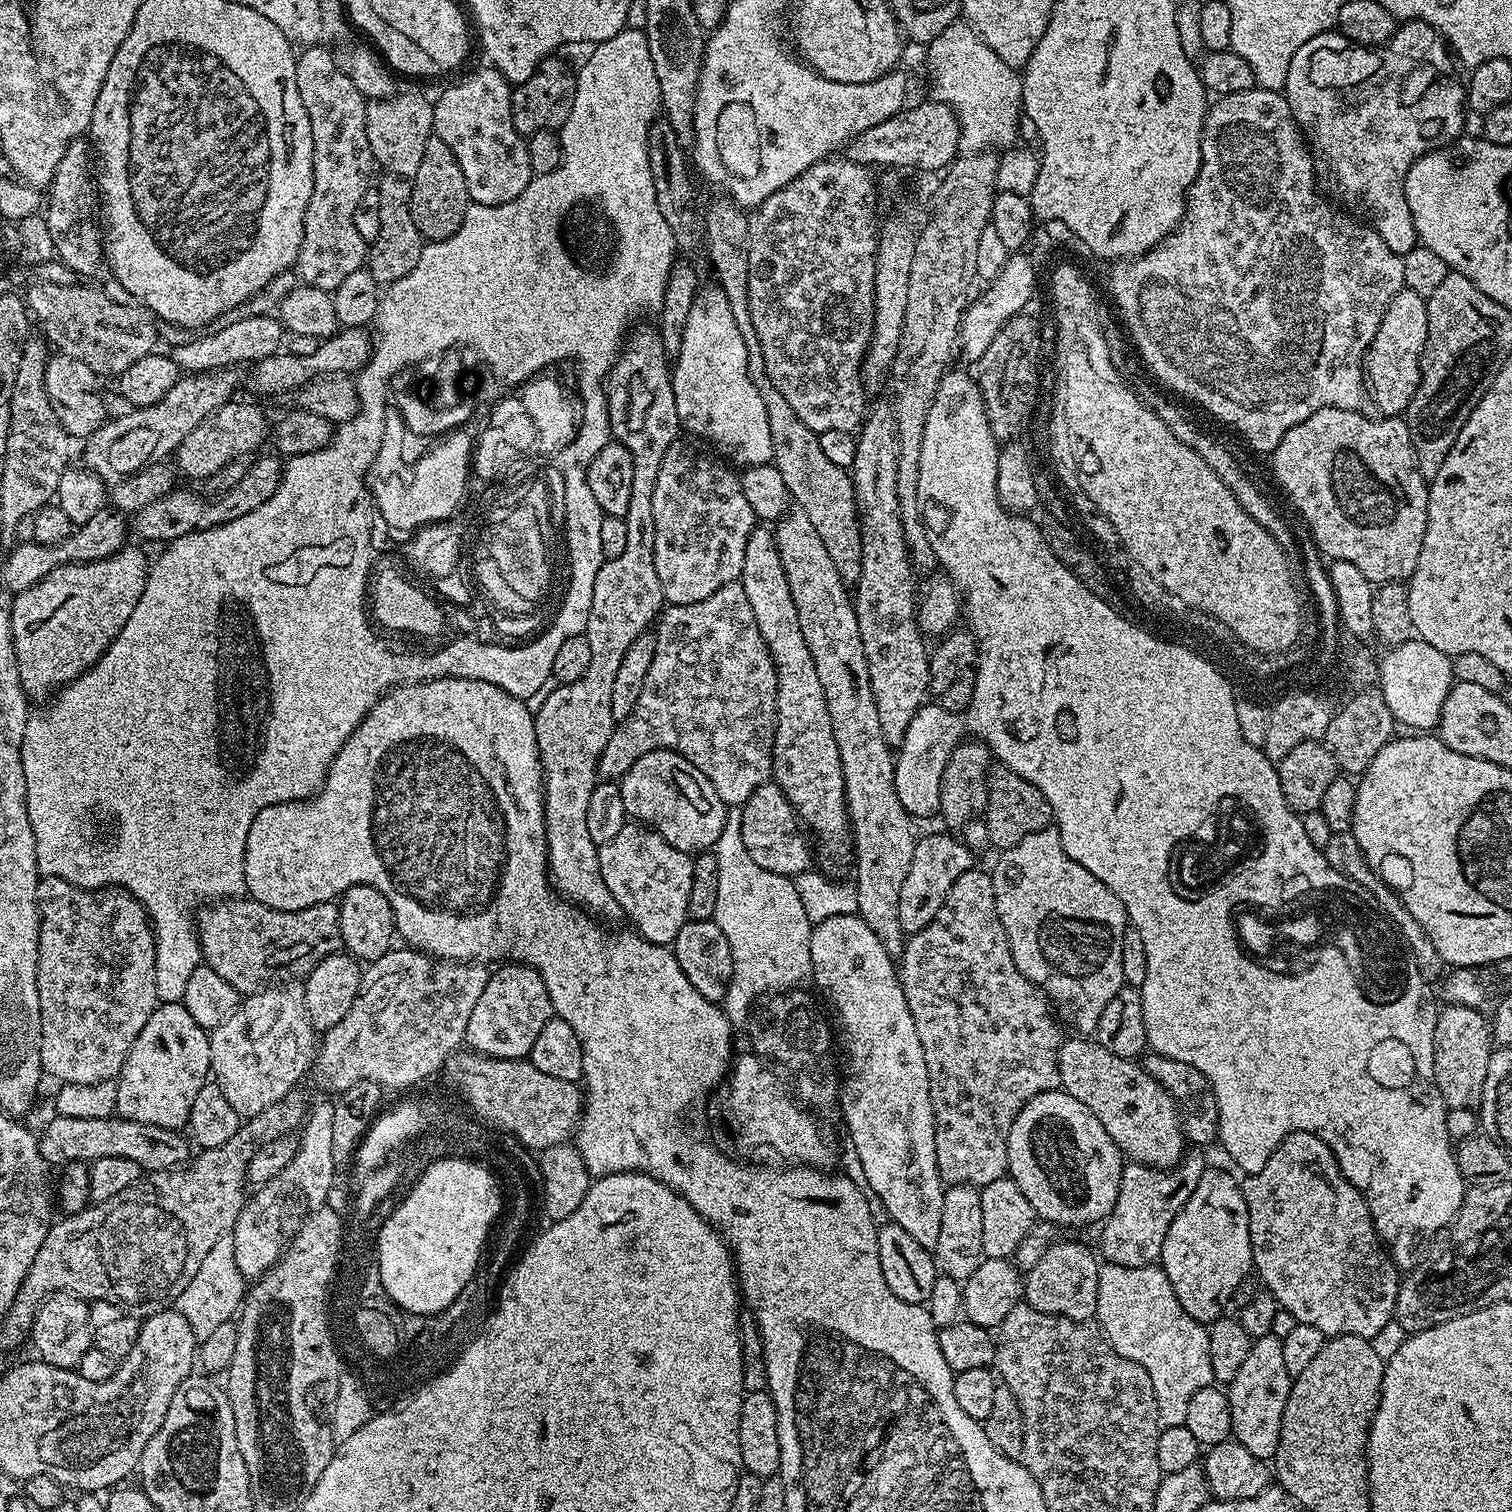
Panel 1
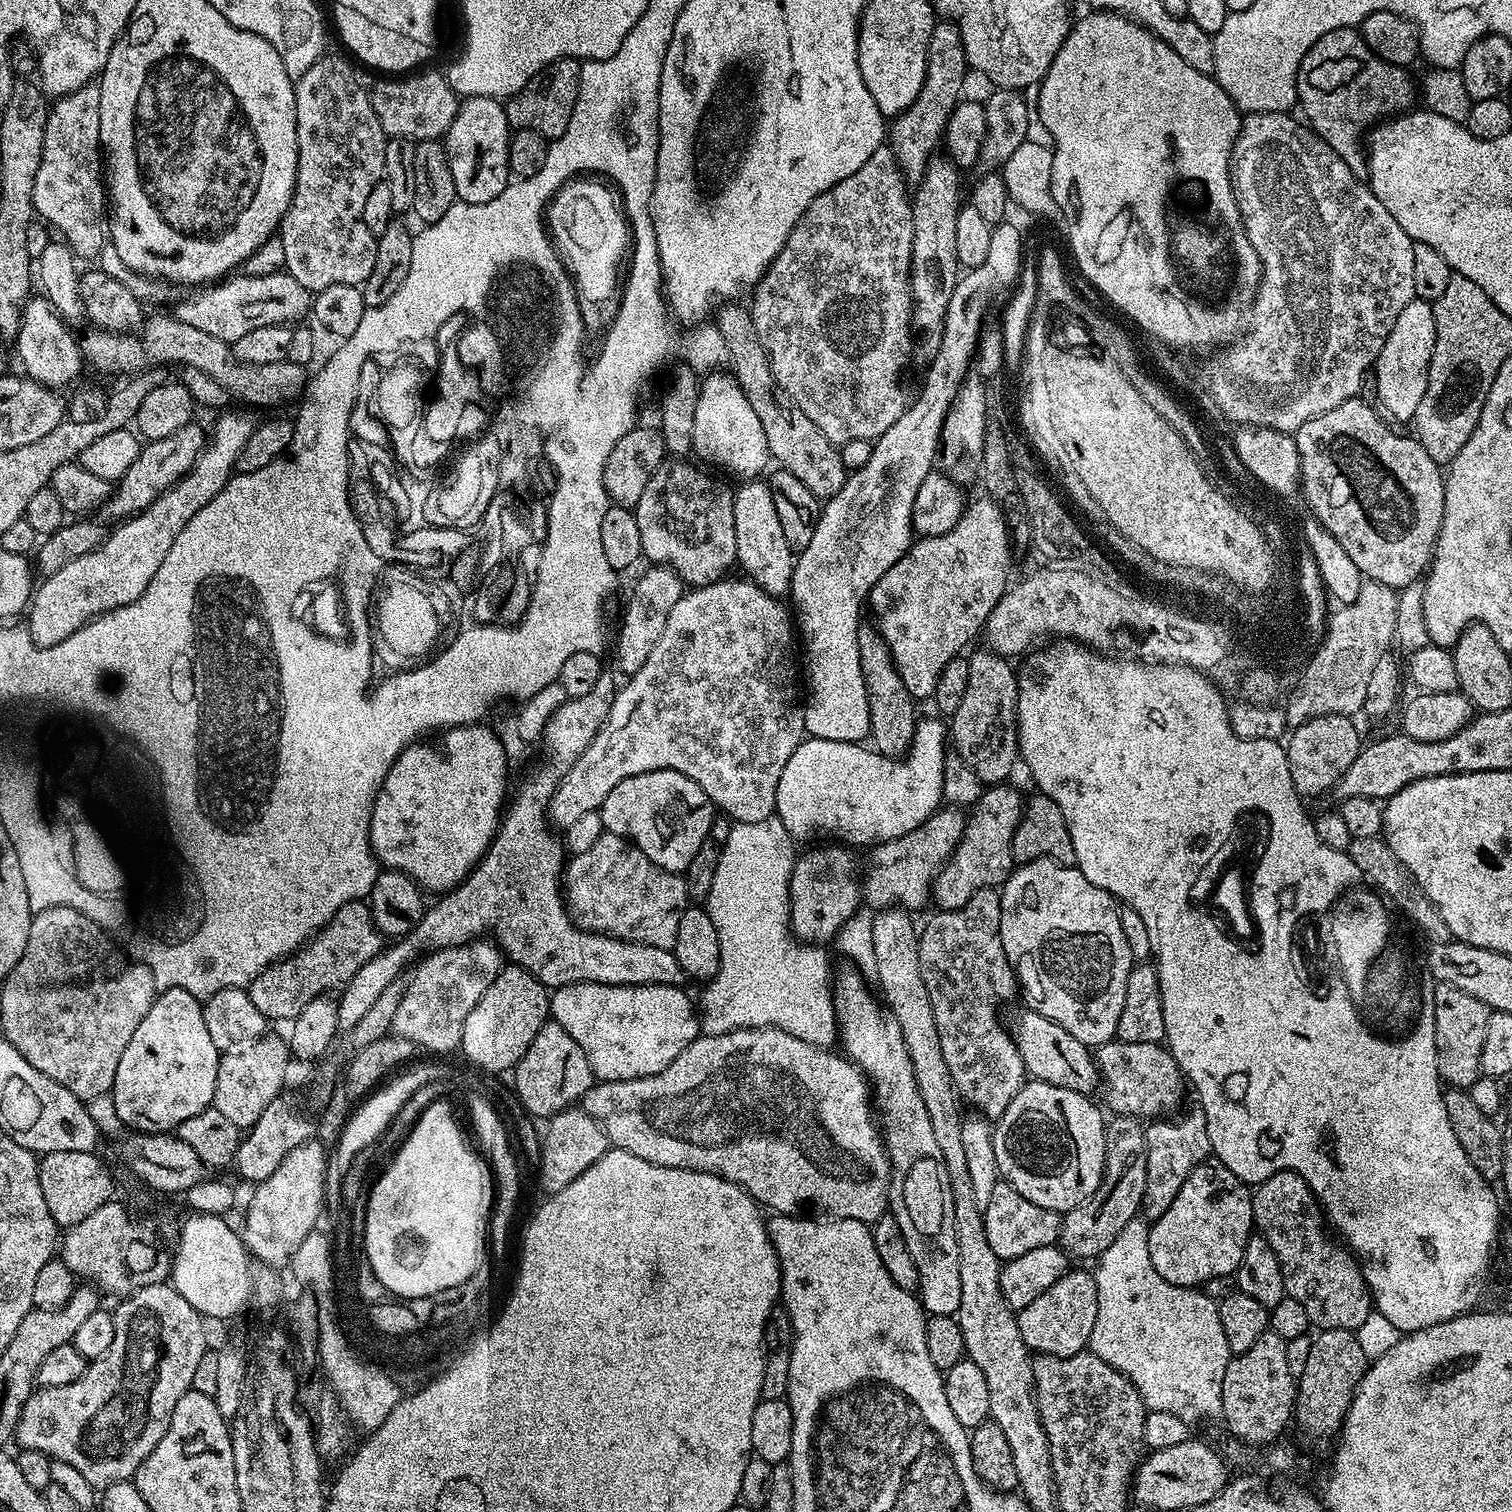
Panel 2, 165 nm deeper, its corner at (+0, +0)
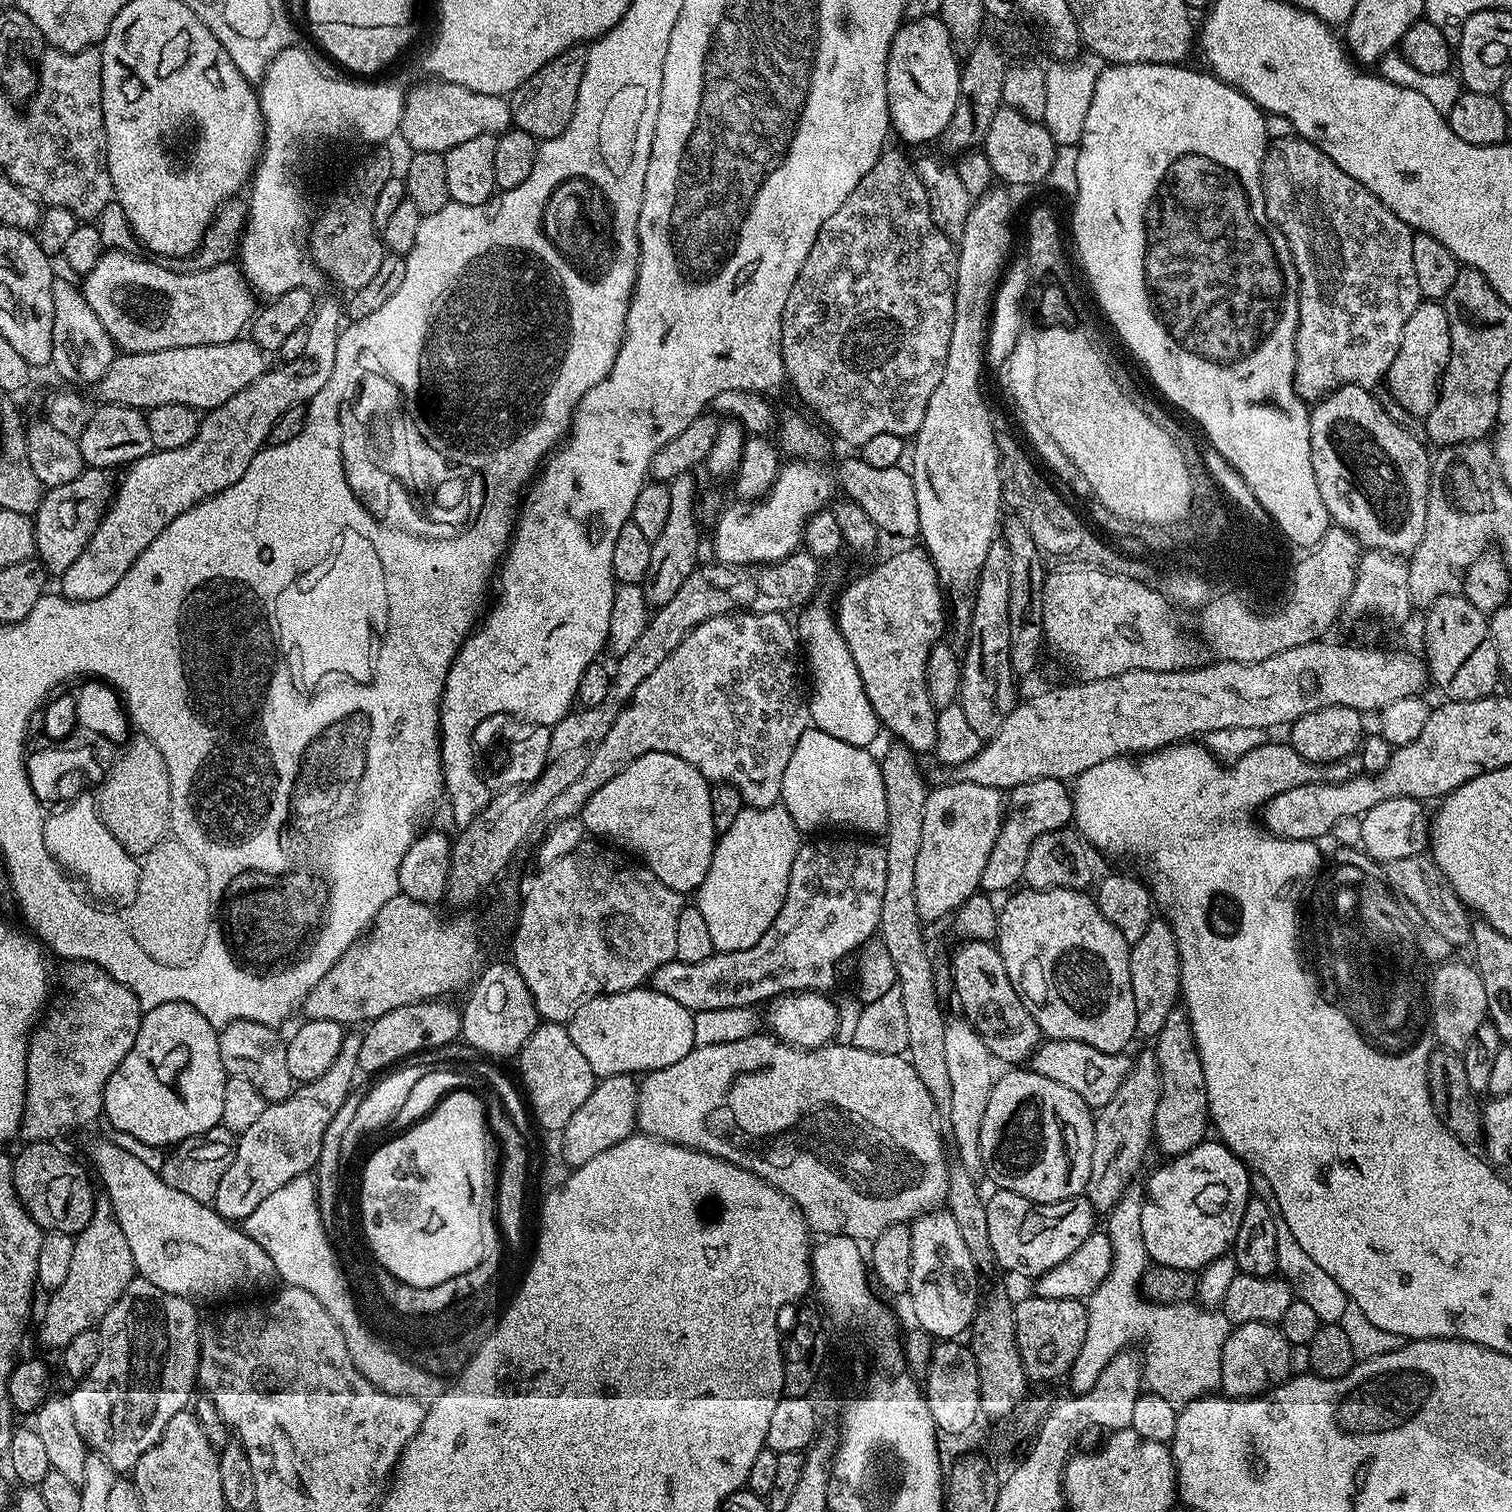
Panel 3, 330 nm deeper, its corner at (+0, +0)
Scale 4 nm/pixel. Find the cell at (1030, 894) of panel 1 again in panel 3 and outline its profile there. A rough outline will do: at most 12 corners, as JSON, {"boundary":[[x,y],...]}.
{"boundary":[[1024,886],[1000,957],[1050,1040],[1137,1035],[1126,938],[1087,891]]}

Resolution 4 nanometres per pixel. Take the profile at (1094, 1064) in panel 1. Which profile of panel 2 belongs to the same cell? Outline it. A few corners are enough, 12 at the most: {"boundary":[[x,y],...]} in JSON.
{"boundary":[[1024,1010],[1014,1039],[1031,1079],[1097,1091],[1093,1049]]}

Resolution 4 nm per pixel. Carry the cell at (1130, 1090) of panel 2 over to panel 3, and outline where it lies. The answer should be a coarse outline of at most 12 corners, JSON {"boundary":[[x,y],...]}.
{"boundary":[[1045,1039],[1030,1068],[1089,1108],[1118,1094],[1132,1060],[1086,1042]]}

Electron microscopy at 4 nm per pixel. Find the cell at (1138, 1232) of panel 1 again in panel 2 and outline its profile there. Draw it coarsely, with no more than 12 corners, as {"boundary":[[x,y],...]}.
{"boundary":[[1202,1109],[1144,1130],[1142,1216],[1166,1214],[1212,1150]]}

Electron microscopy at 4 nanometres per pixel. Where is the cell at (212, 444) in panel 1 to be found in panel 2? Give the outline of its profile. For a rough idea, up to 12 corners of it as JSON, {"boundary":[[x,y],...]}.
{"boundary":[[189,422],[157,436],[118,482],[129,513],[143,512],[187,476],[206,447]]}

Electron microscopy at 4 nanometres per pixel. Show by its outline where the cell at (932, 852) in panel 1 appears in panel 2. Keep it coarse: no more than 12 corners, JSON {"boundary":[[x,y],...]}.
{"boundary":[[1011,783],[983,789],[952,857],[932,880],[949,912],[1014,867],[1025,797]]}

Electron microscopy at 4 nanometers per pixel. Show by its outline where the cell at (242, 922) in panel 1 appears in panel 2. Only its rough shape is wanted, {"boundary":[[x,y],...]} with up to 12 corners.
{"boundary":[[351,900],[246,991],[265,1021],[291,1022],[381,951]]}

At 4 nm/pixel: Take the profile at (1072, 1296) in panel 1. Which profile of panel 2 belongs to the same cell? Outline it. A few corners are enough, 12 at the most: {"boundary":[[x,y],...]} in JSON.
{"boundary":[[1069,1270],[1016,1312],[1033,1353],[1076,1356],[1092,1343],[1098,1286]]}

